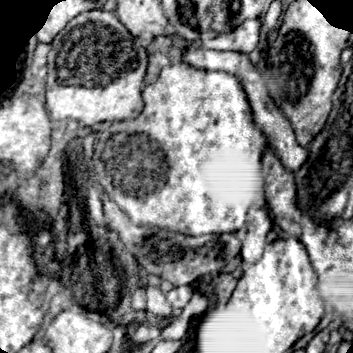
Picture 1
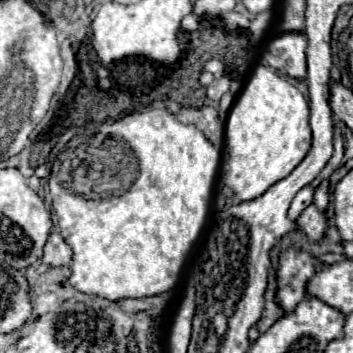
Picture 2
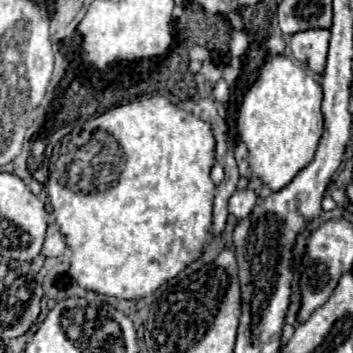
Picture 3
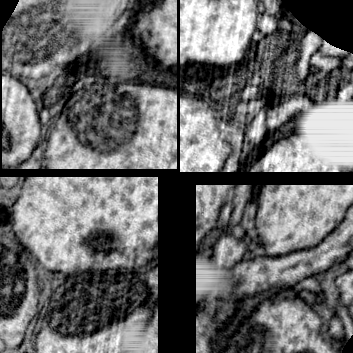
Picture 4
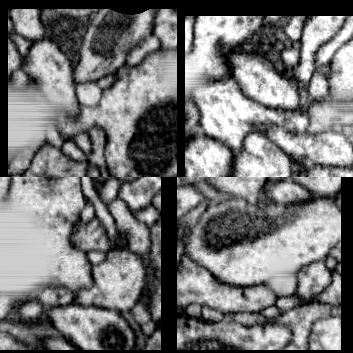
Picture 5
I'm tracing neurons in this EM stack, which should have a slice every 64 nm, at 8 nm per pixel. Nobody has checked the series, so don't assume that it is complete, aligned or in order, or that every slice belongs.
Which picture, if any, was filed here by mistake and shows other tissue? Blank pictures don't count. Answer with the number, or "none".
5

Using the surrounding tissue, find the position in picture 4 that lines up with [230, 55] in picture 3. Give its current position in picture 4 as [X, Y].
[283, 102]

